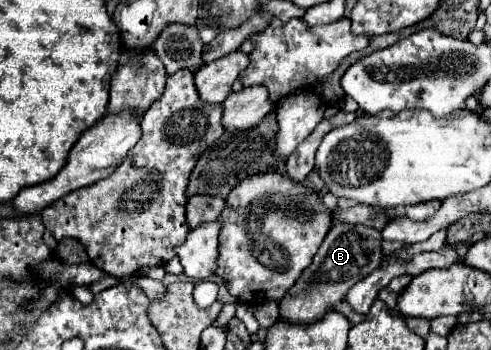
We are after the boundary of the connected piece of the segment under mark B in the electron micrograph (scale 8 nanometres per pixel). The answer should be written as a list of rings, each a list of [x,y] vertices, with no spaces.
[[[335,224],[327,232],[319,252],[313,256],[311,266],[303,270],[299,280],[287,290],[279,304],[279,318],[289,324],[313,324],[321,320],[333,306],[345,298],[347,290],[379,268],[383,260],[381,252],[381,232],[367,226],[353,226],[353,224]]]

